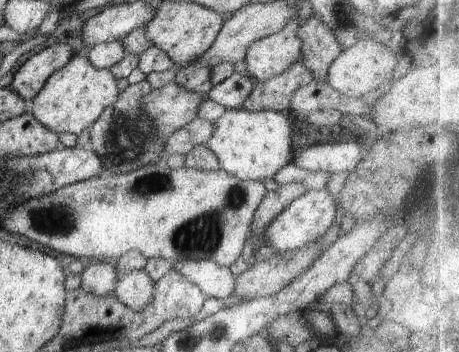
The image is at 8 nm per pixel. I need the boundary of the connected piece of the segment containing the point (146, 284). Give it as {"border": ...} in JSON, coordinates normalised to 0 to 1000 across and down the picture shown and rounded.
{"border":[[[292,767],[288,778],[259,790],[248,838],[275,872],[305,886],[331,858],[336,807],[316,767]]]}

